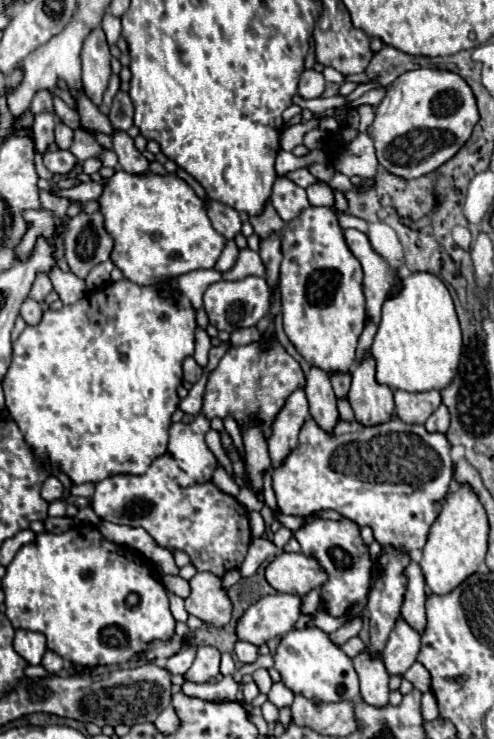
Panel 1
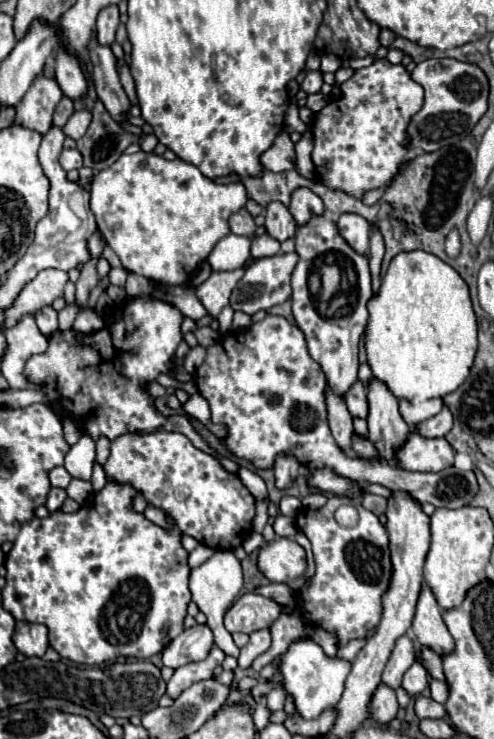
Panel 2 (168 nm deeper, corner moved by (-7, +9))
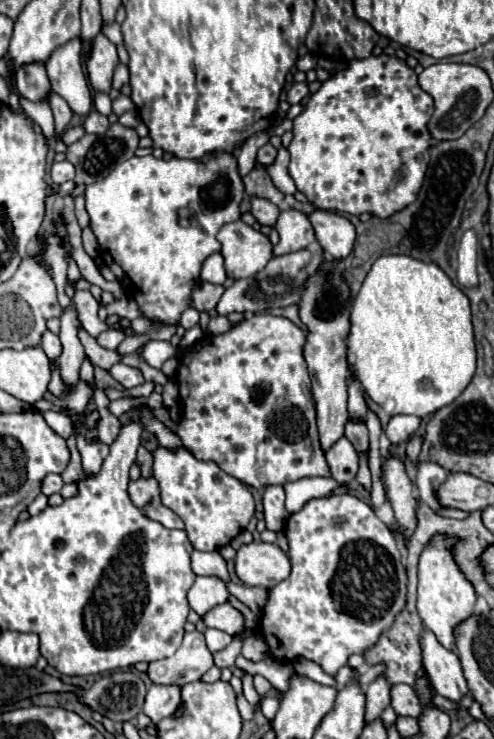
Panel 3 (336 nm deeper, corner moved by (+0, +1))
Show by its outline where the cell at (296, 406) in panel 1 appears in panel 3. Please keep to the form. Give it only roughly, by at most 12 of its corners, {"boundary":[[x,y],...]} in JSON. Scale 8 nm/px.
{"boundary":[[284,487],[264,491],[266,527],[282,531],[290,513],[284,507]]}

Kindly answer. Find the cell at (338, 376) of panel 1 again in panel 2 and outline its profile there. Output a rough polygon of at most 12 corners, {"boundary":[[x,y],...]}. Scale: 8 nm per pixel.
{"boundary":[[357,381],[345,395],[353,417],[367,419],[367,393]]}

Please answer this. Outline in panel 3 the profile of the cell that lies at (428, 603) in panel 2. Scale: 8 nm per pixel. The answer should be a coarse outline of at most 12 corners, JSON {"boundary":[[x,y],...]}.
{"boundary":[[422,629],[422,665],[452,701],[468,693],[460,659]]}

